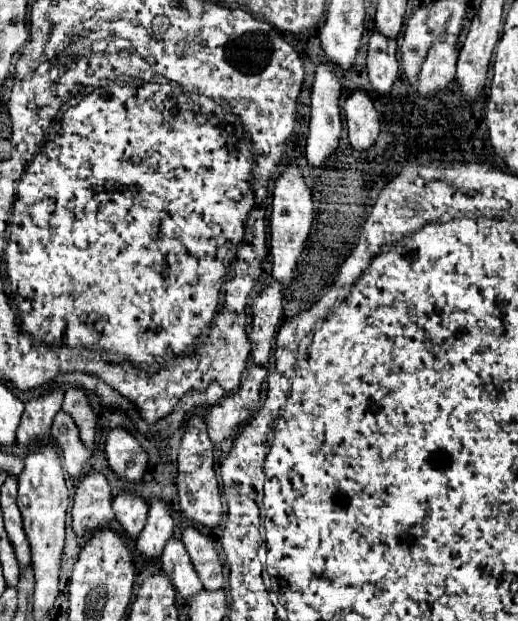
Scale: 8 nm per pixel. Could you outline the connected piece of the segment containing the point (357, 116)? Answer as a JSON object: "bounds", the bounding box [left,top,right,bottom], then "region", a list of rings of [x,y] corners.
{"bounds":[344,87,380,149],"region":[[[364,87],[350,93],[350,97],[344,101],[344,117],[348,125],[348,139],[354,149],[368,149],[374,145],[380,123],[378,113],[374,109],[372,93]]]}

